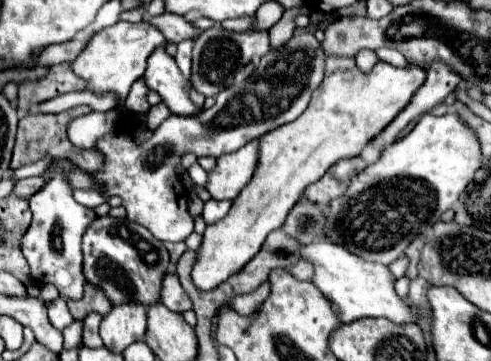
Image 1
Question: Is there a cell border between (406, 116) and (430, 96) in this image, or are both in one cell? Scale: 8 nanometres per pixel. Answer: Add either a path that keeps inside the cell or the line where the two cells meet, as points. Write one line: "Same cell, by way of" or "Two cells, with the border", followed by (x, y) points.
Same cell, by way of (418, 106)

